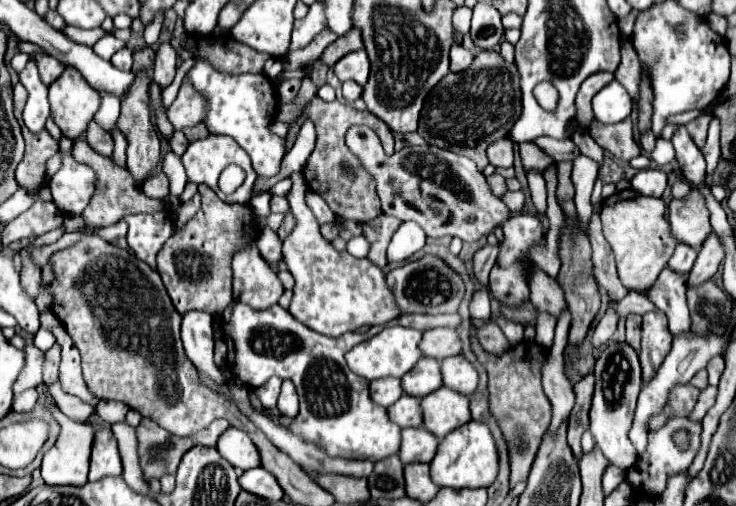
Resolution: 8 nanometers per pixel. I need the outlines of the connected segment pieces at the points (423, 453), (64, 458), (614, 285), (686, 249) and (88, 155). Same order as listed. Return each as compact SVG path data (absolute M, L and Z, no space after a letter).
M423 426L403 428L399 458L403 464L431 462L437 452L437 444L439 444L439 440L435 436L431 436L431 432L427 432Z
M51 406L53 418L59 420L61 432L51 450L45 452L43 464L41 464L41 476L45 484L71 484L71 486L83 486L87 484L87 472L89 472L89 456L91 456L91 444L95 436L95 428L91 422L75 422L67 418L57 406Z
M597 206L593 210L589 224L587 224L587 236L589 236L589 242L593 246L593 274L595 274L597 284L607 290L609 298L621 300L627 294L627 288L619 282L615 258L611 254L611 246L607 246L607 240L601 232L599 210L601 210L601 206Z
M679 242L673 256L671 256L671 260L669 260L669 266L671 266L671 270L685 274L685 272L691 270L695 258L697 258L697 250L693 250L691 246Z
M76 139L72 148L72 156L77 162L83 162L87 166L95 166L95 172L99 174L99 190L95 190L95 198L91 198L91 206L87 206L87 210L81 214L83 222L89 226L111 226L115 222L119 222L123 216L127 214L137 214L137 212L155 212L161 210L165 204L169 206L169 210L177 210L179 208L179 198L169 196L165 200L153 200L147 198L143 194L143 190L139 190L139 186L135 184L133 176L125 170L119 170L107 156L99 156L83 139Z

